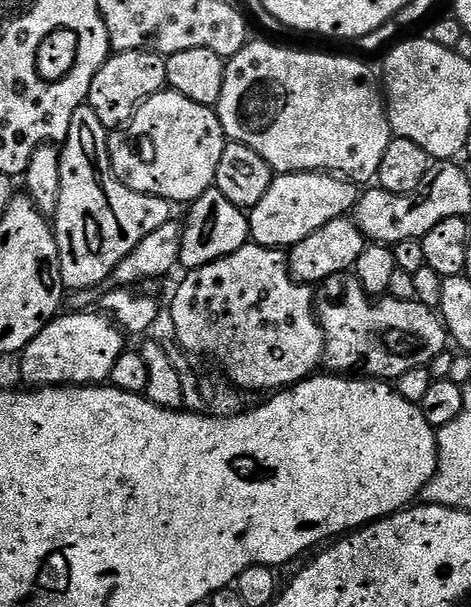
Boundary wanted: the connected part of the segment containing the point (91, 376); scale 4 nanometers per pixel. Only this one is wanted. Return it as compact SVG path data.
M72 310L69 313L69 316L57 316L38 338L34 338L34 342L25 346L19 357L20 376L28 383L25 385L32 388L100 386L111 377L118 358L126 351L126 336L120 325L96 310Z

